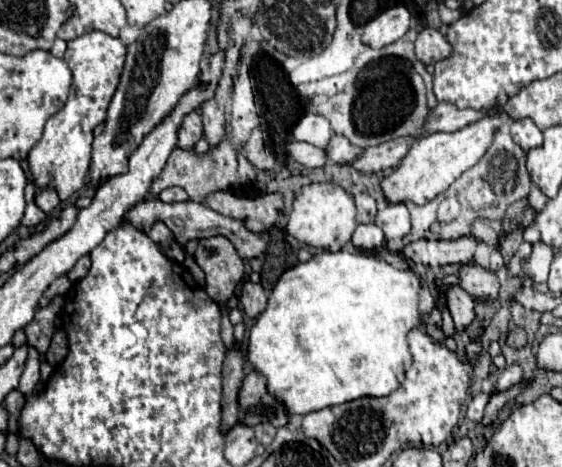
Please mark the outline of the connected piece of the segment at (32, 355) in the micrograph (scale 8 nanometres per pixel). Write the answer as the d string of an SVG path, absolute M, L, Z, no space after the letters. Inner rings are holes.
M29 346L29 356L27 356L27 364L19 382L19 390L25 396L31 396L37 382L39 382L39 352L33 346Z

